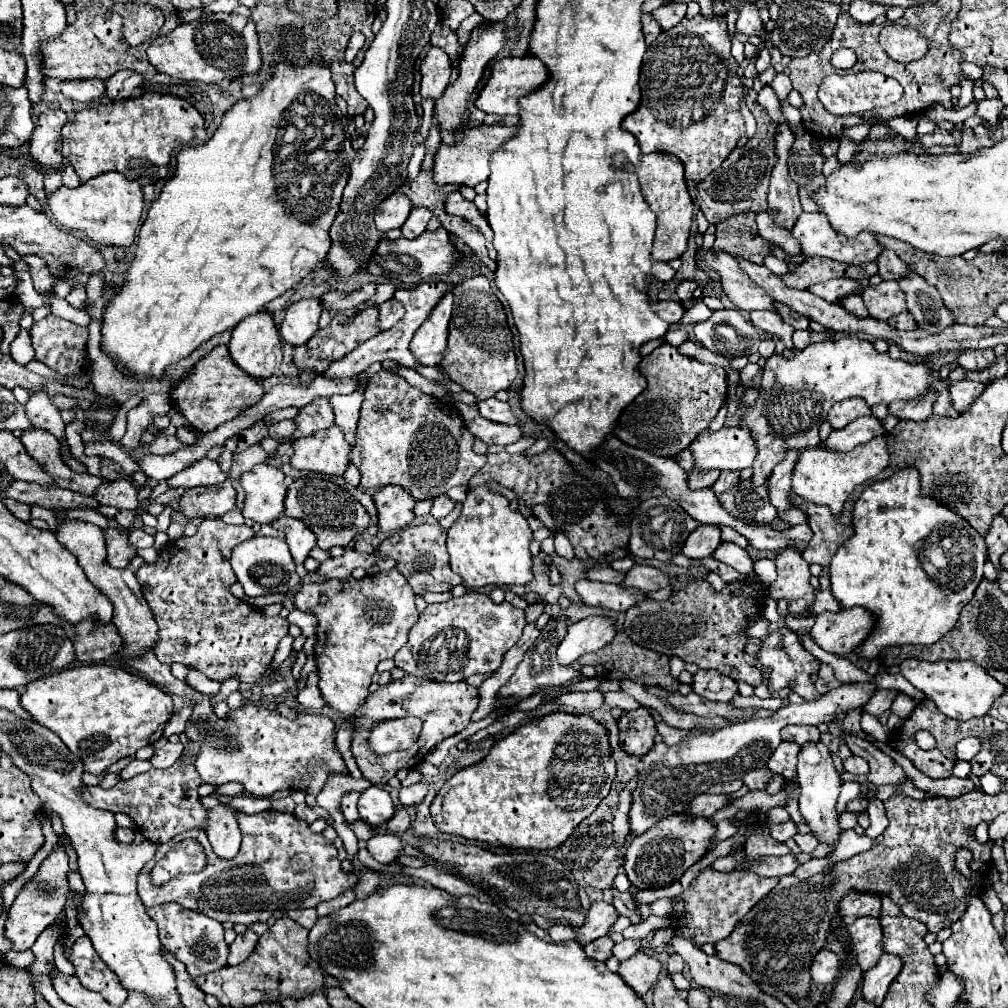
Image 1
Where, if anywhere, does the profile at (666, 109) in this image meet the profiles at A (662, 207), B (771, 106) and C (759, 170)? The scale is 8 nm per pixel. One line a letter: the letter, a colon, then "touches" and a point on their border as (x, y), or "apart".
A: touches (676, 157)
B: apart
C: touches (717, 169)

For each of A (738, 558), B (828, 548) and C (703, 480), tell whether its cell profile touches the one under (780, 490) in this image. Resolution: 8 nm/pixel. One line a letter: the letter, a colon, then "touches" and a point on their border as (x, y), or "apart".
A: apart
B: touches (790, 500)
C: apart

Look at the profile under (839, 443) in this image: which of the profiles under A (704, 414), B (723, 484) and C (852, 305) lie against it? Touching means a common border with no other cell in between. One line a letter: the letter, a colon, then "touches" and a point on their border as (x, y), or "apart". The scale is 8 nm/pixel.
A: apart
B: apart
C: apart

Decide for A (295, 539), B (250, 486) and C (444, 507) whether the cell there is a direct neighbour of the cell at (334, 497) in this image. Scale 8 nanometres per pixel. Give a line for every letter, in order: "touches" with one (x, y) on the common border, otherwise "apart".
A: touches (305, 524)
B: touches (284, 498)
C: apart

